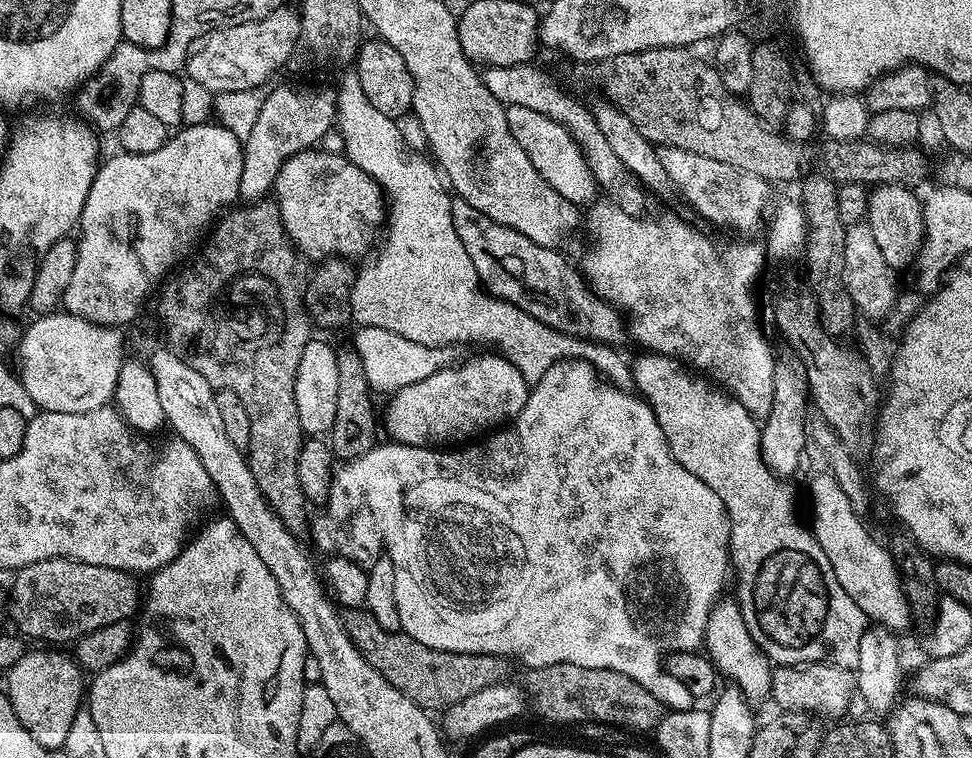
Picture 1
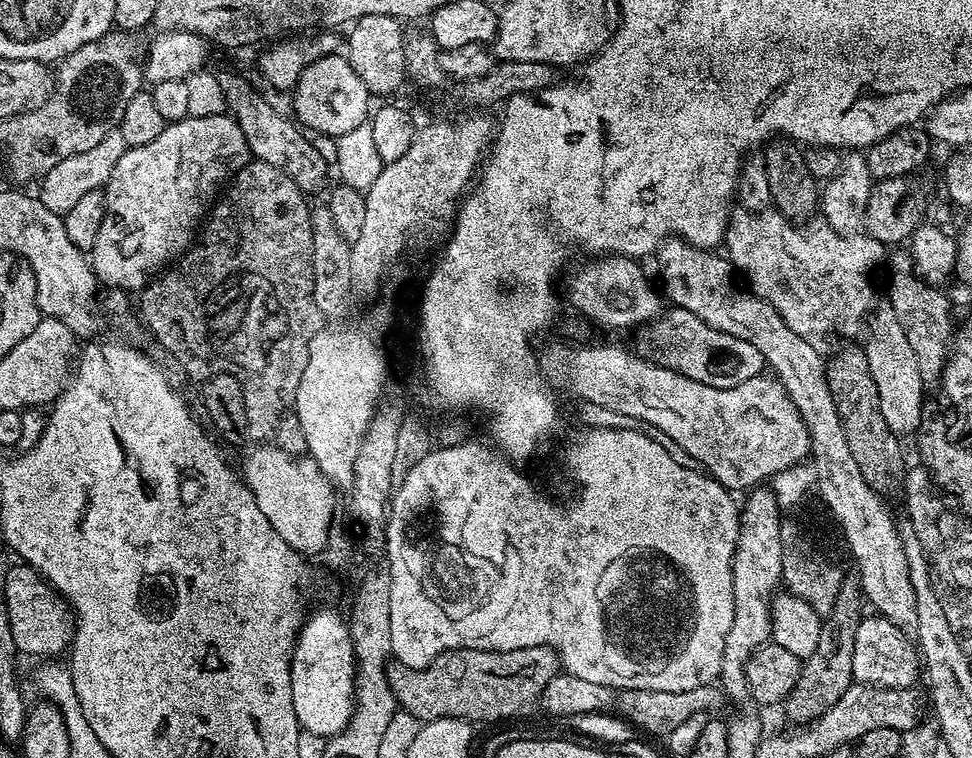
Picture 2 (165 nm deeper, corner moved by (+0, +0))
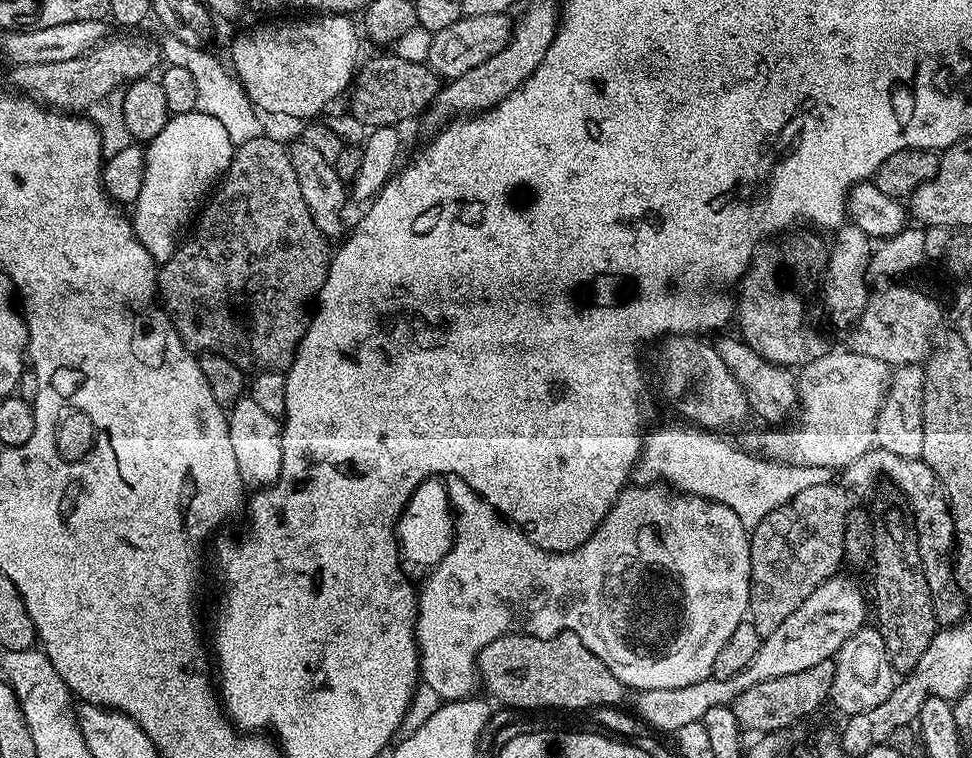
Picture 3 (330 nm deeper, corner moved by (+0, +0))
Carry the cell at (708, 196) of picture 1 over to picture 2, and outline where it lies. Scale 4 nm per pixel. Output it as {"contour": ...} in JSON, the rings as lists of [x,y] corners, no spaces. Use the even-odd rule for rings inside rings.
{"contour":[[[740,206],[728,217],[723,247],[728,248],[727,259],[732,261],[733,269],[746,287],[758,298],[770,302],[770,306],[774,306],[774,310],[782,314],[782,322],[786,322],[786,326],[790,326],[790,330],[794,330],[798,338],[810,342],[814,350],[824,354],[837,343],[836,336],[856,338],[859,332],[861,335],[862,325],[869,319],[877,303],[872,271],[879,264],[881,267],[885,263],[886,245],[866,234],[842,236],[827,222],[812,223],[808,222],[800,227],[778,211],[750,212]]]}

